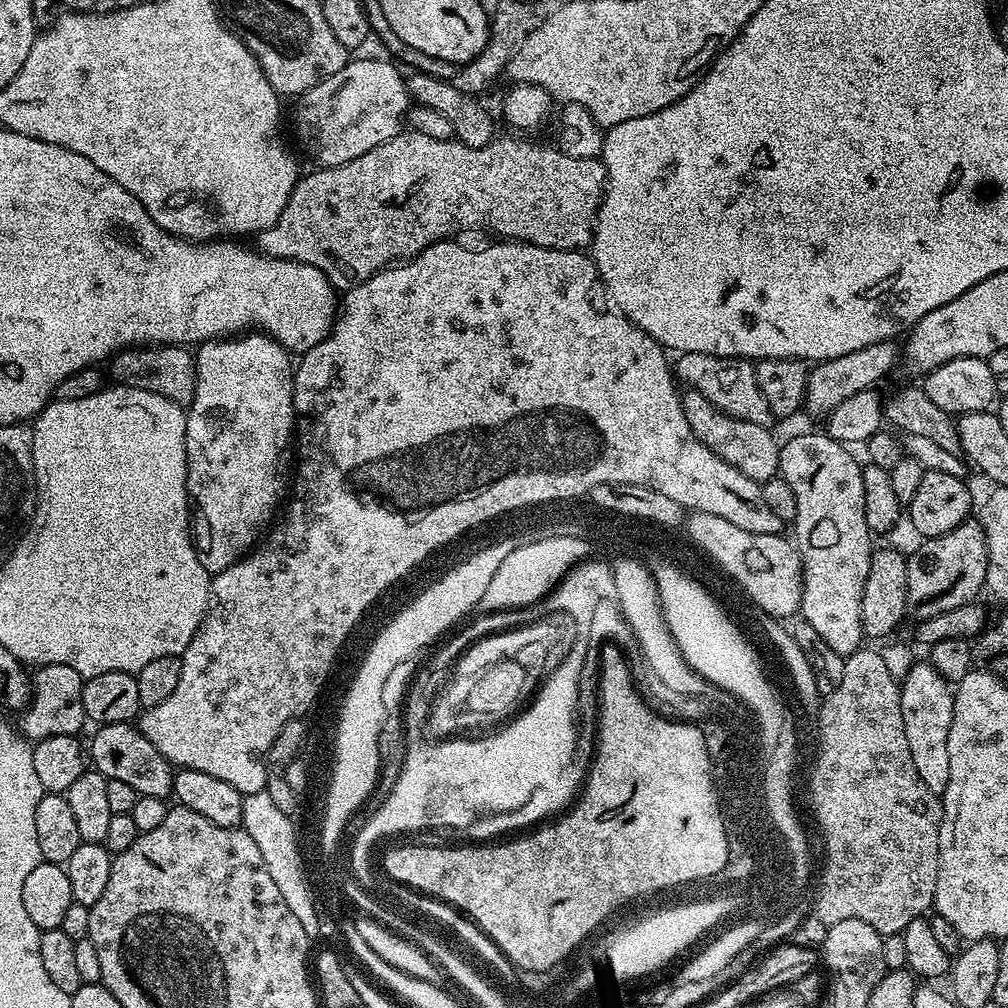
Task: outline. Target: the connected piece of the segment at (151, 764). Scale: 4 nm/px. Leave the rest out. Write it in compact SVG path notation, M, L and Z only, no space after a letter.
M131 723L101 725L92 736L90 764L109 780L129 783L139 796L167 799L172 793L175 771L173 765L145 735Z

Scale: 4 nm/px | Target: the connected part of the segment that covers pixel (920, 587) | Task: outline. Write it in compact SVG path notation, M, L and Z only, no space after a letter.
M969 518L963 520L954 530L950 530L941 536L927 537L916 548L913 556L907 557L906 566L906 602L908 603L907 615L913 616L913 621L919 622L946 614L946 610L954 610L963 604L971 604L977 599L976 595L985 591L986 566L988 565L988 547L986 546L986 534L979 519Z

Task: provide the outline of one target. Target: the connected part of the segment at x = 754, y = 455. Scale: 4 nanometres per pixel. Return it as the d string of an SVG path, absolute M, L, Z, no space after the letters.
M691 390L683 393L684 413L686 422L690 422L690 430L714 454L718 454L734 470L746 474L751 480L766 481L777 475L780 470L780 444L768 433L769 429L762 424L746 422L718 410L718 406L711 404L702 394Z

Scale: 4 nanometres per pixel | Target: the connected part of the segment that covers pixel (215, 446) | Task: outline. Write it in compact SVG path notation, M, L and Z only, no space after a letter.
M259 330L231 338L205 340L195 349L194 355L196 382L192 401L186 408L186 486L196 557L209 574L215 574L248 555L281 507L280 495L286 492L284 455L288 452L288 444L290 448L294 440L294 360L277 340Z

